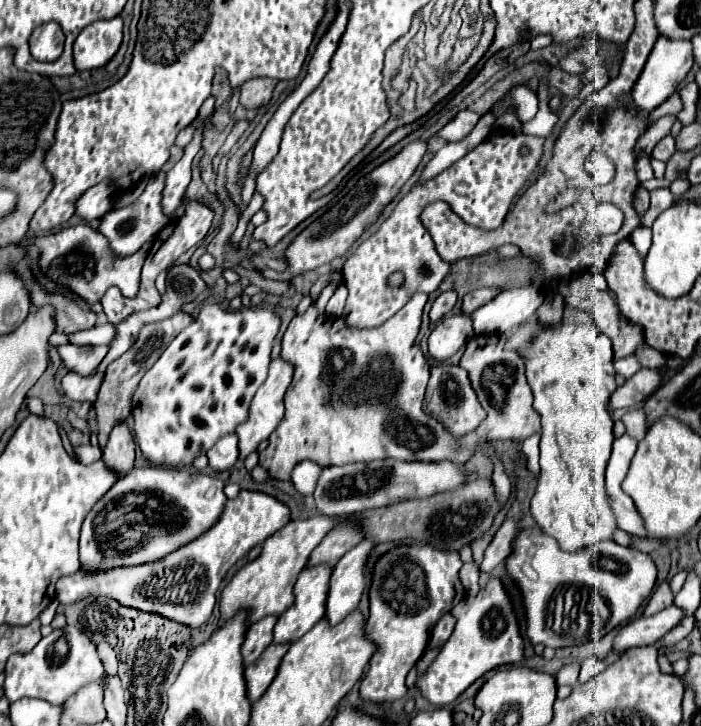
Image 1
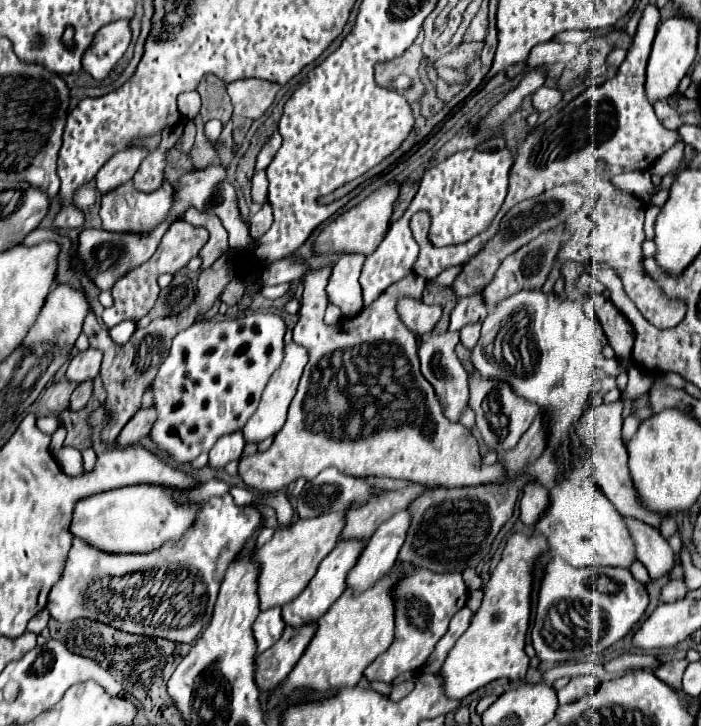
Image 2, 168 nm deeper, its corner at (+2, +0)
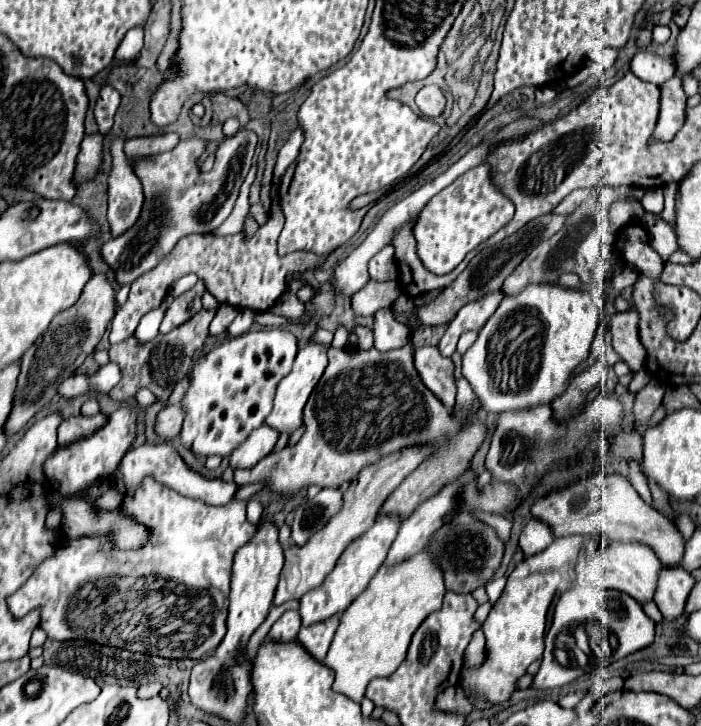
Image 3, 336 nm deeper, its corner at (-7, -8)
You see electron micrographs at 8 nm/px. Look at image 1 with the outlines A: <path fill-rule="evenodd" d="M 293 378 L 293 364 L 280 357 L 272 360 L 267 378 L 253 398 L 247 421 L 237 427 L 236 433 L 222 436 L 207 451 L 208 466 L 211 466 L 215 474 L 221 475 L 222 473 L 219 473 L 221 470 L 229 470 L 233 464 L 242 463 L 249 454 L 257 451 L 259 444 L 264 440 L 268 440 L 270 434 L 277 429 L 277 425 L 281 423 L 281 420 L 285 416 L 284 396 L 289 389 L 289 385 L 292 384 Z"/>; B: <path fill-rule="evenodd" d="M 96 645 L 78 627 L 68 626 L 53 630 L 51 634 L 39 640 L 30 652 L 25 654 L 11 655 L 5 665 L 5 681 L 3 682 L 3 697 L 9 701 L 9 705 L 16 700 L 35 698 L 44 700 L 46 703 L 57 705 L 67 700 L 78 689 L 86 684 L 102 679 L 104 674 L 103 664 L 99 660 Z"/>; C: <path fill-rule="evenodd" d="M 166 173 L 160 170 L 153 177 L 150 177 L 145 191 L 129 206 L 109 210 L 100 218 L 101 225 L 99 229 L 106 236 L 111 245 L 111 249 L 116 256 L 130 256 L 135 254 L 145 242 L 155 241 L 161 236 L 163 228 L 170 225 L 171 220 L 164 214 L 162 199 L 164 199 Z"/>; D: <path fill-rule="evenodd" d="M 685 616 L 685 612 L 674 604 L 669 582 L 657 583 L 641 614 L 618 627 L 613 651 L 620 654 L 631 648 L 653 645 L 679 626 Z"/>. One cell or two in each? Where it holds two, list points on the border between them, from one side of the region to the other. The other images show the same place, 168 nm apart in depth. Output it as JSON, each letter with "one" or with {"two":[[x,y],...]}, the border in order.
{"A":{"two":[[236,433],[237,460],[239,462]]},"B":"one","C":"one","D":{"two":[[673,602],[671,605],[654,613],[648,615],[641,614]]}}

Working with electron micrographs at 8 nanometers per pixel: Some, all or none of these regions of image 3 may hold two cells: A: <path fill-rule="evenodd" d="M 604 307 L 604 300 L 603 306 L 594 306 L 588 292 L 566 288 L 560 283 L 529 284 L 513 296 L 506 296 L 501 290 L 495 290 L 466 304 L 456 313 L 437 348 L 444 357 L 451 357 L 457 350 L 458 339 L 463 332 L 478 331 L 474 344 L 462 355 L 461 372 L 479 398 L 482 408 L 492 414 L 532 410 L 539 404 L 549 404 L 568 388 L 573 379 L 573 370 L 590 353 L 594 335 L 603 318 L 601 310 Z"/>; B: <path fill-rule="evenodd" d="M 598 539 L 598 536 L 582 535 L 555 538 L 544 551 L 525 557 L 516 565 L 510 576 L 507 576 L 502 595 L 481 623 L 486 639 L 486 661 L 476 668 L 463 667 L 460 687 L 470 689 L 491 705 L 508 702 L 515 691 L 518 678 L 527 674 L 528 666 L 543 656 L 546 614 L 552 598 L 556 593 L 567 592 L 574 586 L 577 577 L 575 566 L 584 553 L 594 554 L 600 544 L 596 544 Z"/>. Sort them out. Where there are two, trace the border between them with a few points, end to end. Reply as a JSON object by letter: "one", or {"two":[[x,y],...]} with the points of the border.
{"A":{"two":[[505,295],[493,313],[479,331]]},"B":"one"}

